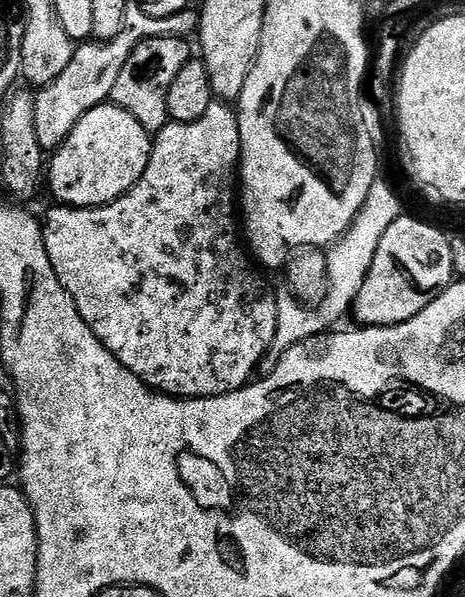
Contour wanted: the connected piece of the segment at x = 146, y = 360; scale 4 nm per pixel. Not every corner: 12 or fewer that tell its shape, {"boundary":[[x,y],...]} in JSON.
{"boundary":[[237,111],[167,122],[125,196],[42,233],[156,392],[244,388],[278,296],[240,235]]}

